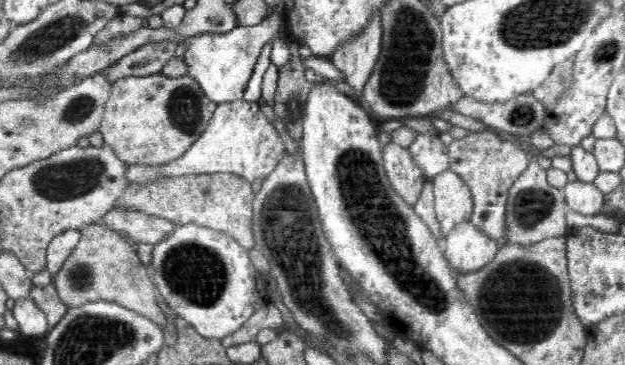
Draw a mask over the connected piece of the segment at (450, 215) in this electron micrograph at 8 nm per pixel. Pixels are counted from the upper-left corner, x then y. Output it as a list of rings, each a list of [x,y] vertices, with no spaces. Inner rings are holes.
[[[450,168],[431,180],[434,186],[434,207],[442,234],[470,220],[474,202],[465,181]]]

